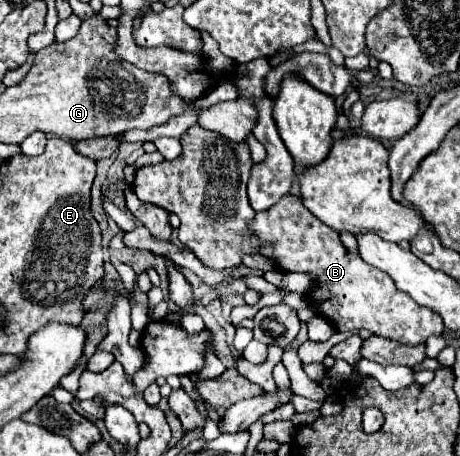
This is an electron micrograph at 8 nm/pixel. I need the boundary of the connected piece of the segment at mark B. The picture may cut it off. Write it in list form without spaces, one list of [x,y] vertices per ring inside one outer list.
[[[290,193],[272,209],[256,213],[252,231],[262,243],[260,253],[272,257],[280,269],[312,275],[314,285],[306,297],[318,315],[330,321],[336,331],[368,329],[378,337],[394,339],[402,345],[420,345],[426,343],[428,337],[444,333],[444,323],[432,309],[412,301],[384,271],[360,261],[358,255],[348,255],[340,235],[320,223],[320,219],[302,205],[300,197]]]

